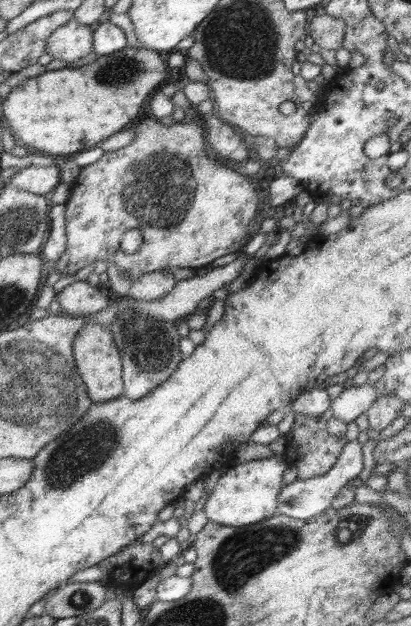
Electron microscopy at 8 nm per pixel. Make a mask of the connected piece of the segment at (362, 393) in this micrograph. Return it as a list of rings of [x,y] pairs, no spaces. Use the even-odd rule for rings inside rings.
[[[366,381],[360,386],[352,385],[344,389],[329,402],[329,409],[332,410],[334,418],[348,424],[348,422],[354,421],[356,416],[368,410],[377,396],[374,385]]]

